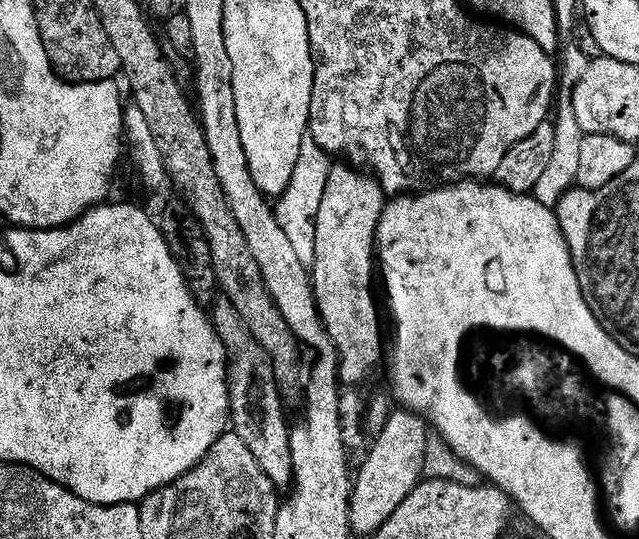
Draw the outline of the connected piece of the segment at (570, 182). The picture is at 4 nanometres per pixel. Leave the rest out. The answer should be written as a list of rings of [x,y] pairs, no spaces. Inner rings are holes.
[[[575,49],[572,53],[564,52],[563,65],[561,61],[561,76],[558,78],[557,85],[562,92],[557,97],[557,108],[553,113],[553,124],[555,127],[555,138],[553,139],[553,156],[549,158],[549,164],[545,166],[545,171],[541,174],[541,180],[537,182],[533,196],[541,207],[549,207],[558,210],[563,196],[577,185],[577,170],[581,164],[581,143],[585,134],[581,131],[581,123],[577,123],[577,115],[573,112],[573,99],[571,92],[581,81],[581,75],[589,67],[592,58]],[[564,89],[564,93],[563,93]],[[555,117],[555,118],[554,118]]]

